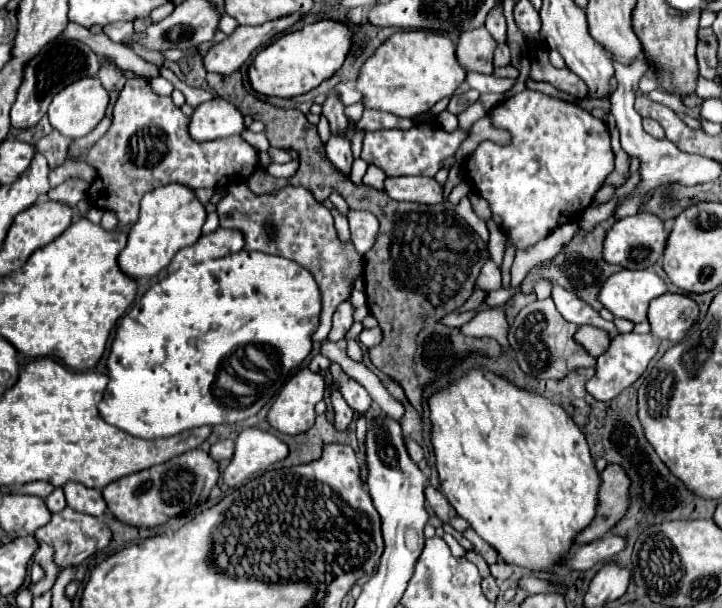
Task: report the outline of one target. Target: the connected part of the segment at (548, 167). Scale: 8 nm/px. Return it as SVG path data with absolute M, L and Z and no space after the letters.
M524 90L498 102L488 112L488 116L494 128L504 128L512 134L512 142L506 146L498 146L492 140L480 142L480 146L466 158L464 174L466 178L470 178L472 190L490 204L492 214L502 218L502 230L508 236L506 246L526 250L544 240L562 224L576 222L582 210L592 204L606 176L614 170L610 132L608 126L602 120L594 118L588 110L534 90Z

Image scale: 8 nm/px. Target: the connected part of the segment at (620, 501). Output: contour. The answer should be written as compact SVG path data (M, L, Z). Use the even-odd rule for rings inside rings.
M608 464L600 472L600 492L598 492L598 506L596 516L584 532L576 534L574 544L588 544L602 538L628 510L628 488L630 478L624 476L624 470L618 464Z

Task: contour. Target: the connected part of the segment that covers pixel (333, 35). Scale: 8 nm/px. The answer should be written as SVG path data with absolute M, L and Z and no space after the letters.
M318 20L302 30L280 36L276 42L260 50L248 68L250 84L258 94L266 96L294 98L306 94L342 68L350 46L352 30L346 24L336 20Z

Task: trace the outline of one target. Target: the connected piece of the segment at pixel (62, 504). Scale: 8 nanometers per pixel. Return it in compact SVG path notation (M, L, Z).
M56 488L48 498L46 498L46 504L50 508L50 512L60 512L66 508L66 498L64 498L64 490L62 488Z

